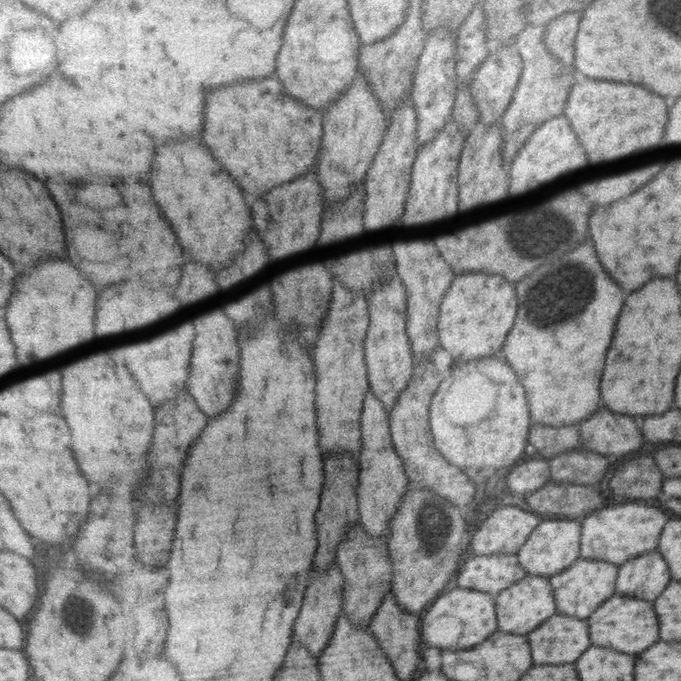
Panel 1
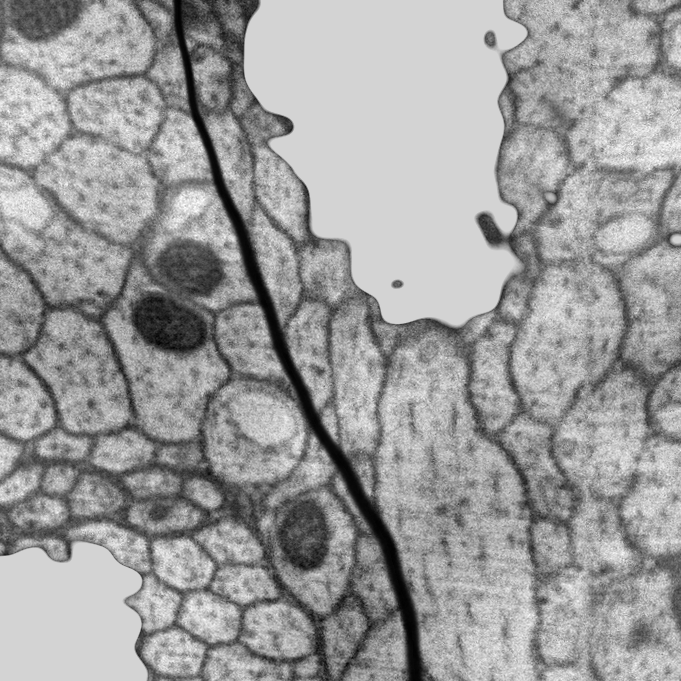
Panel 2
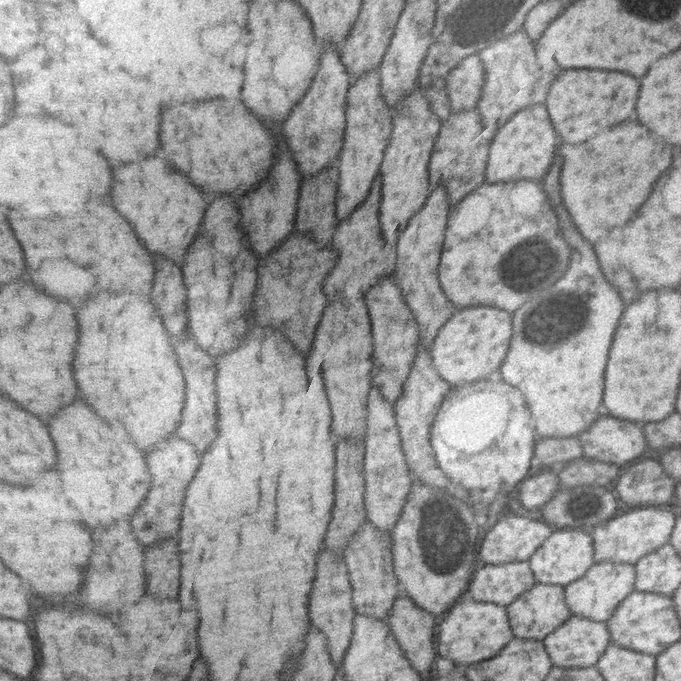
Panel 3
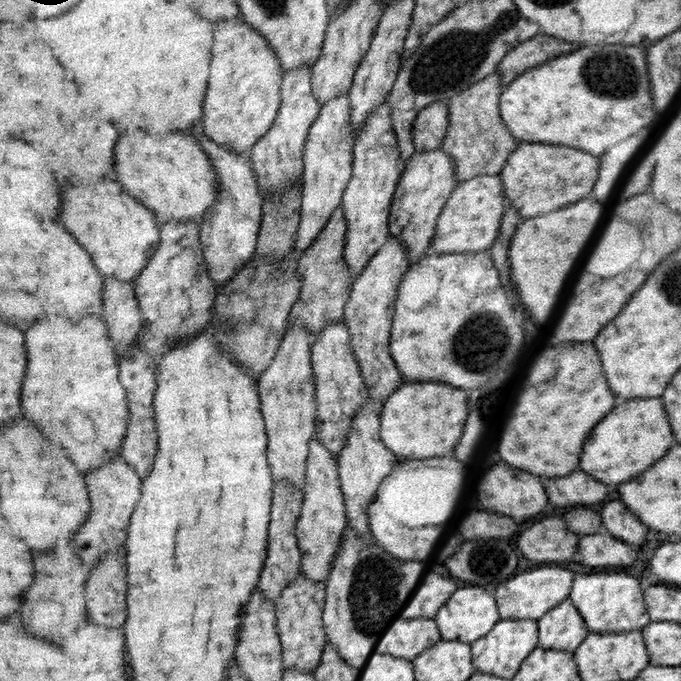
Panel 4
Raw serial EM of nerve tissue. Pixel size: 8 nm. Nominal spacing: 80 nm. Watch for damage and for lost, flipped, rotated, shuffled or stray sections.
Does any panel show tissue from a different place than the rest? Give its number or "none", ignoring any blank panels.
none

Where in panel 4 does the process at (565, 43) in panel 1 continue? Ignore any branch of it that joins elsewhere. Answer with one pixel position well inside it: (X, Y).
(545, 47)

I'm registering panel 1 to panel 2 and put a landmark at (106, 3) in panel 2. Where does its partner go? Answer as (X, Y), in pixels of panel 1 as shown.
(625, 4)

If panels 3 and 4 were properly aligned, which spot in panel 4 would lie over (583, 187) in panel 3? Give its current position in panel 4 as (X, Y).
(536, 264)

